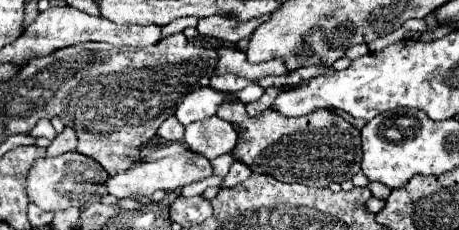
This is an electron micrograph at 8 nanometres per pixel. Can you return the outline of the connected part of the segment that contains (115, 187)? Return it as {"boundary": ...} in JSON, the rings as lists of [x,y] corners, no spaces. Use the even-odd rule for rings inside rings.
{"boundary":[[[193,152],[193,156],[195,158],[187,158],[185,154],[175,154],[175,156],[153,160],[153,162],[141,162],[141,164],[129,168],[125,172],[119,172],[117,176],[111,176],[105,182],[107,184],[107,192],[117,196],[117,198],[129,198],[129,196],[141,198],[141,196],[153,194],[155,190],[181,190],[183,186],[187,186],[191,182],[197,182],[197,180],[213,176],[211,162],[199,152]]]}

